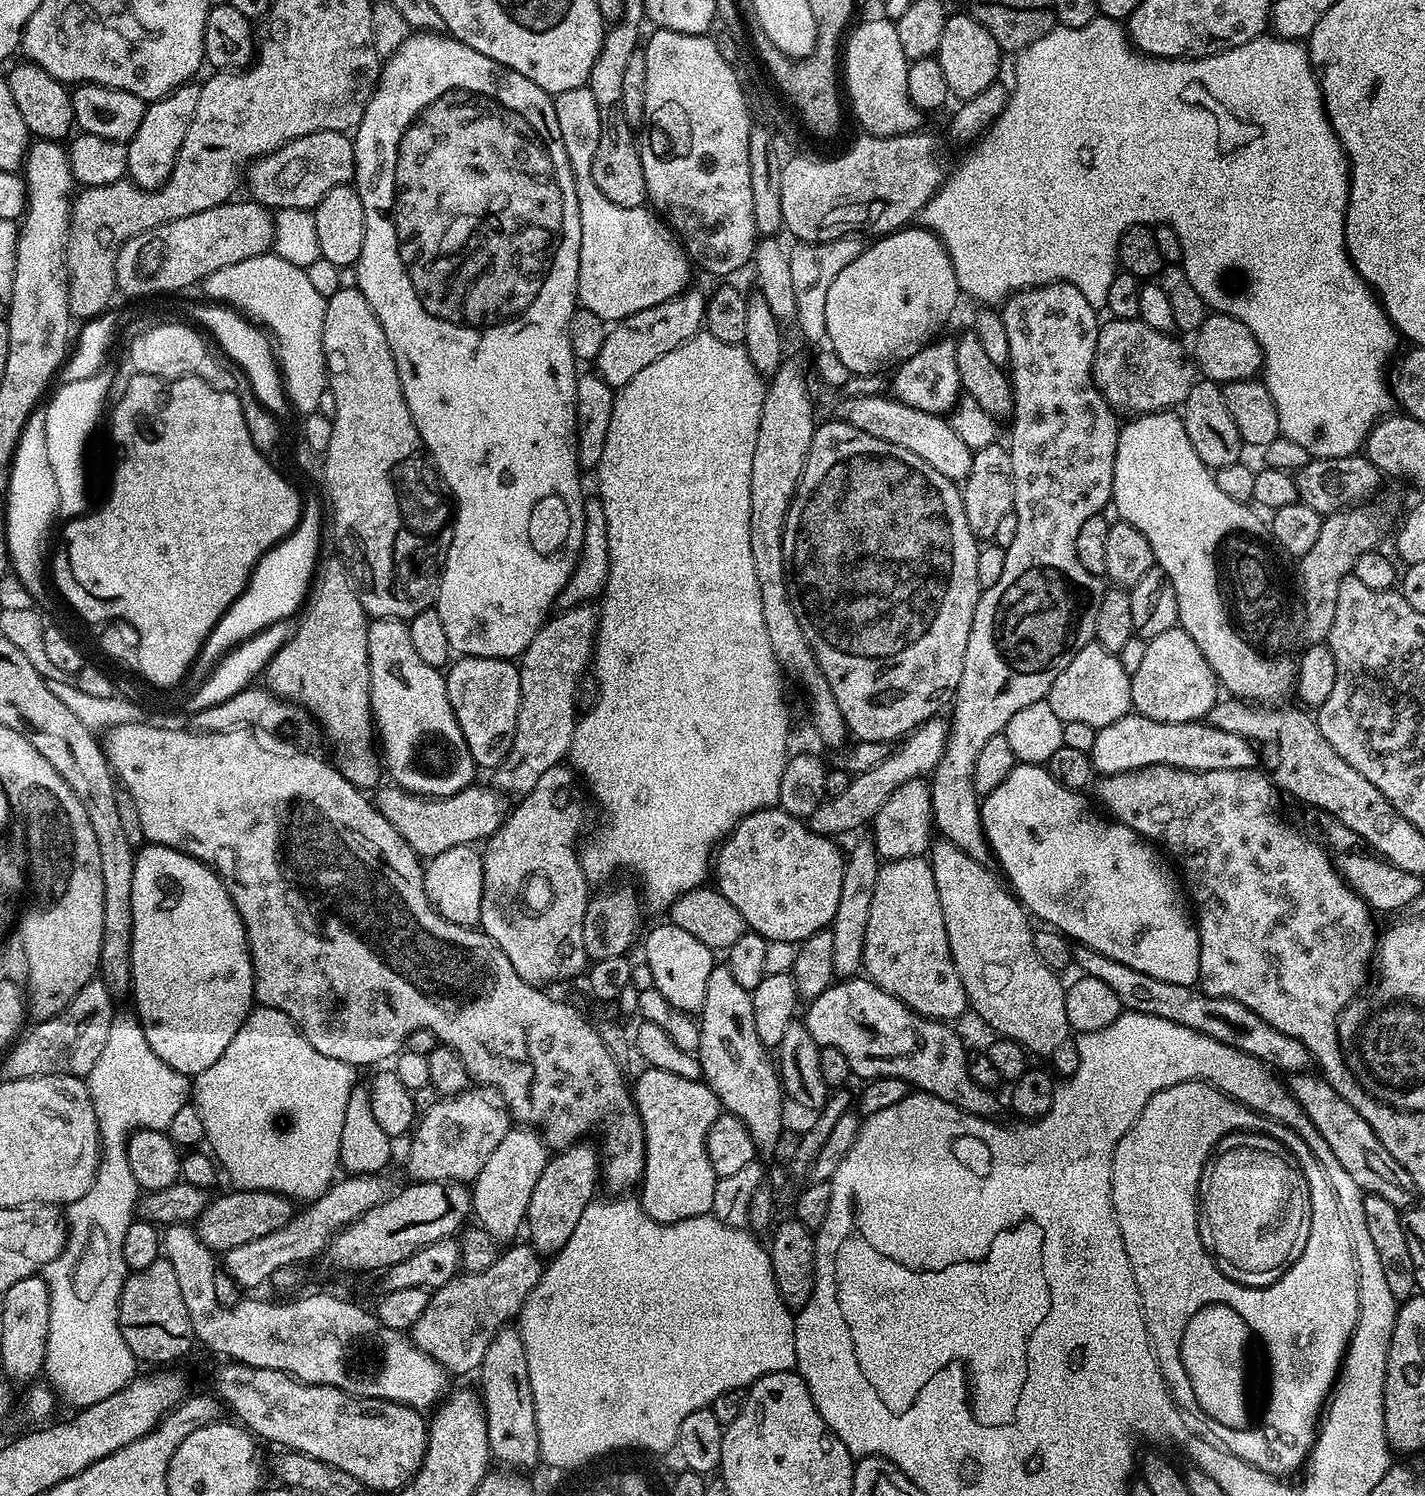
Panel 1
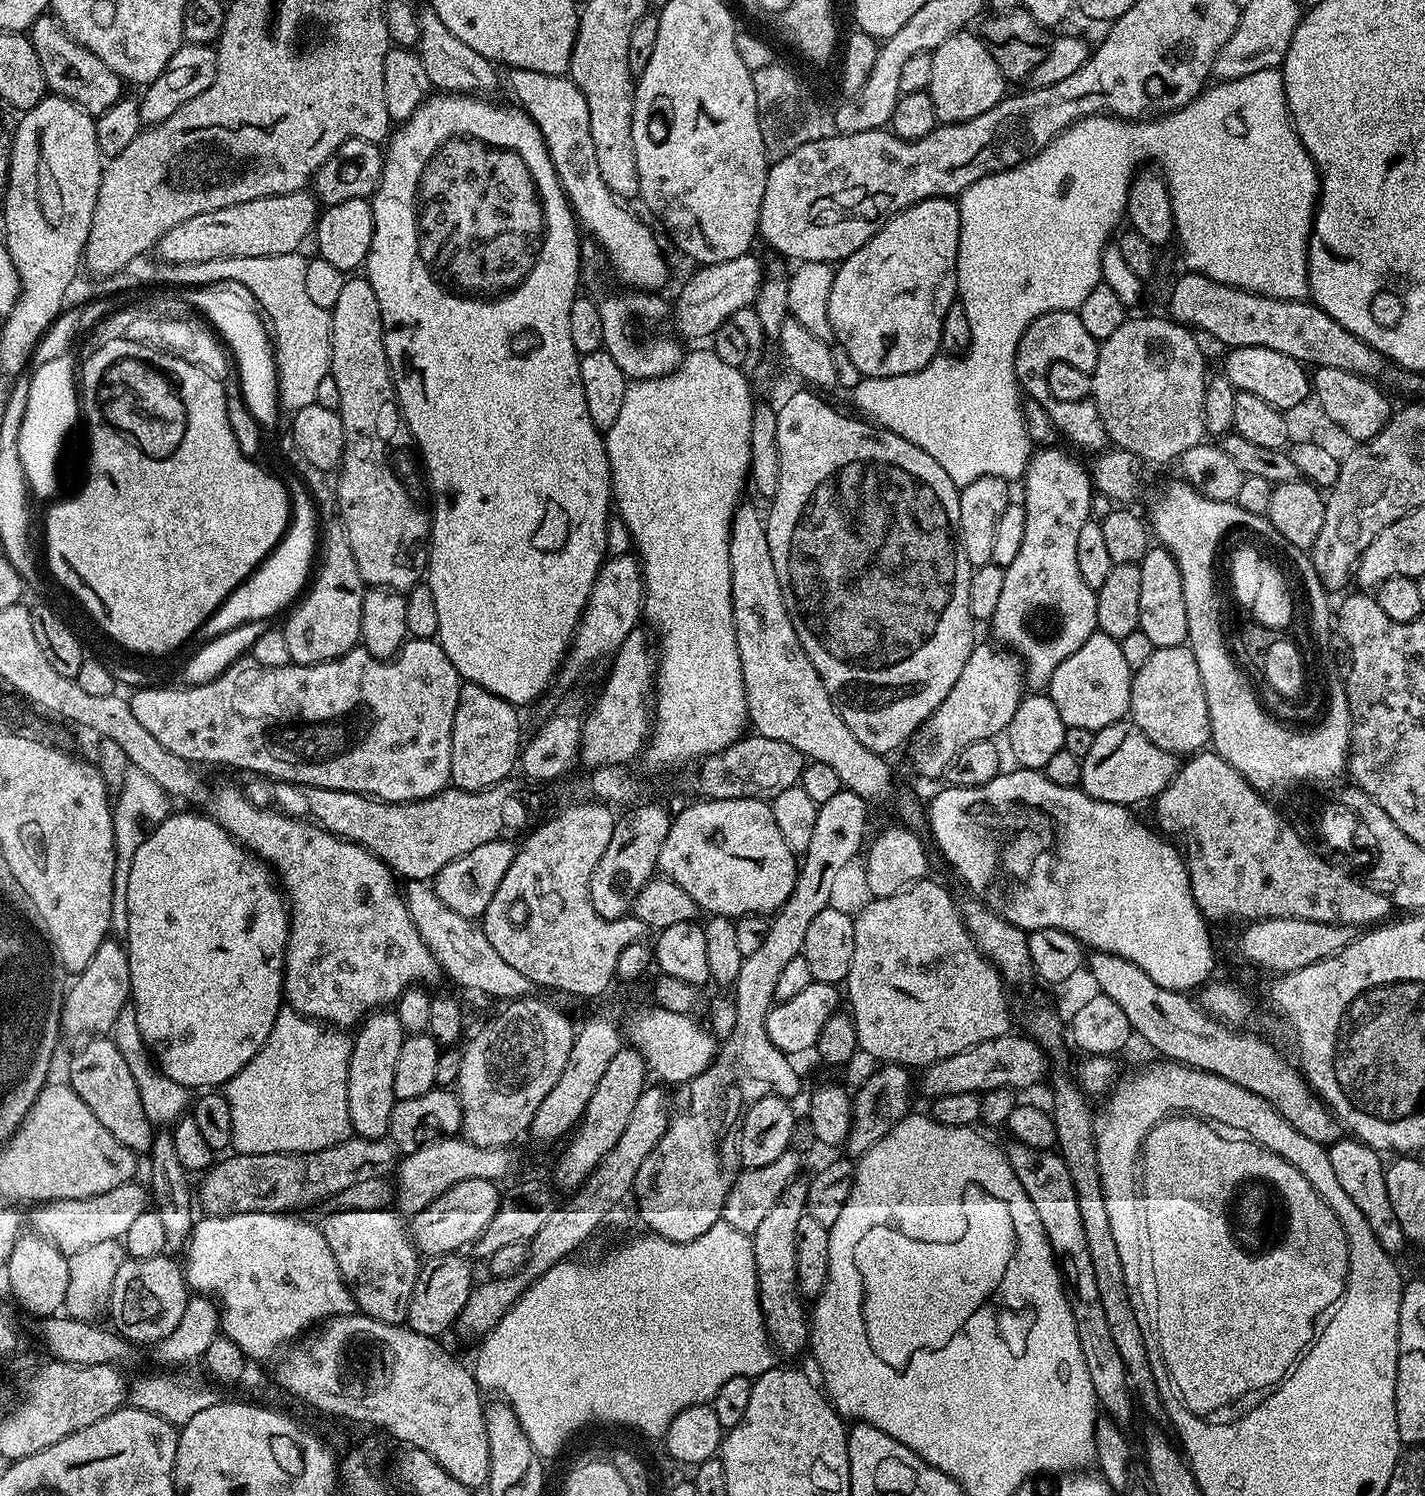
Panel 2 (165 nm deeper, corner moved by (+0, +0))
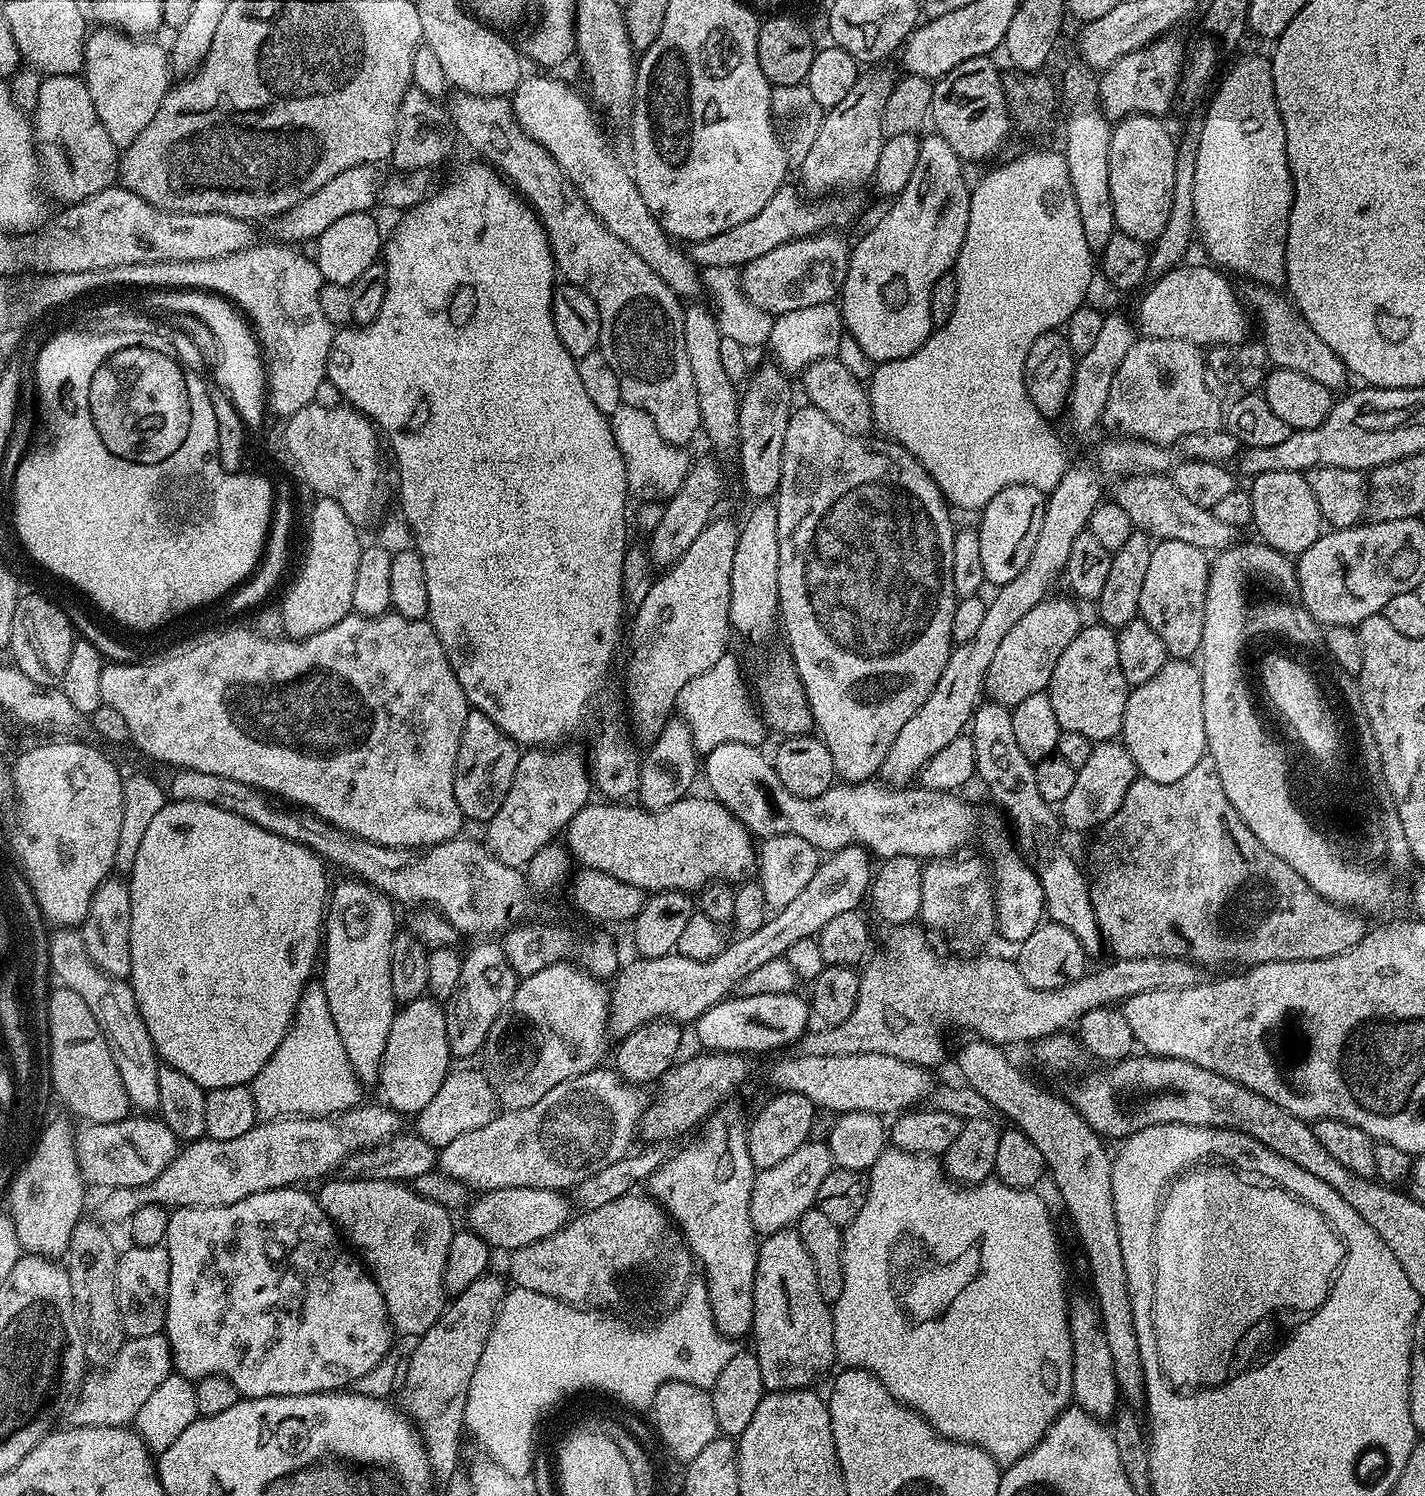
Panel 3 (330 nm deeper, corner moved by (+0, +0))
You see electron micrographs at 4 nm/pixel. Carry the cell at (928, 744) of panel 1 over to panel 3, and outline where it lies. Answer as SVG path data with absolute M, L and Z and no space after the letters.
M1043 600L1006 633L1006 638L1002 638L994 653L994 662L990 662L990 670L984 676L984 691L989 701L1015 706L1030 698L1030 694L1047 689L1054 666L1058 666L1058 658L1062 658L1062 650L1070 646L1082 627L1077 605L1068 600Z

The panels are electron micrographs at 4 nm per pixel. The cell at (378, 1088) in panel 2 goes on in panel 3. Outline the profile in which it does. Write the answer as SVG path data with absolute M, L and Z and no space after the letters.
M348 878L340 885L333 887L330 892L330 899L326 905L326 919L322 929L322 968L324 964L324 977L322 983L326 990L326 1002L330 1002L330 1018L334 1018L334 1026L338 1026L338 1038L342 1038L342 1046L346 1046L346 1058L350 1058L350 1066L354 1070L356 1077L360 1079L361 1085L375 1085L380 1078L380 1067L386 1054L386 1040L390 1038L390 1026L394 1026L394 1018L398 1011L398 1002L394 998L394 990L390 986L390 958L392 957L392 943L398 931L396 925L396 912L393 901L384 893L368 884L367 881L359 878Z

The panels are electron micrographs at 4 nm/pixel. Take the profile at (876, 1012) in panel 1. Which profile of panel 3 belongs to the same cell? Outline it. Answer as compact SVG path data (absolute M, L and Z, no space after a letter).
M795 991L778 994L754 994L753 997L744 997L739 994L731 998L720 1000L710 1006L694 1021L696 1040L701 1044L701 1049L708 1052L739 1052L753 1054L752 1052L770 1052L774 1048L784 1048L787 1044L795 1045L800 1037L809 1031L810 1004L798 996Z

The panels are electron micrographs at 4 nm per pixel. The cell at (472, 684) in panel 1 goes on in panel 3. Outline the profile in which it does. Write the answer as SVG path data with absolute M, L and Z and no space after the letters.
M469 711L466 726L462 730L462 742L458 746L456 773L454 774L454 798L469 821L487 822L498 814L510 782L514 782L514 770L518 770L521 749L505 732L481 712Z

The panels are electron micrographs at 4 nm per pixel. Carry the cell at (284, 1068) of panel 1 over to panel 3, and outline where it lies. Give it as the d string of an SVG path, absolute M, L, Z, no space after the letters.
M309 982L304 988L288 1032L250 1087L257 1113L264 1118L335 1116L361 1103L362 1085L350 1066L350 1058L346 1058L338 1026L330 1018L330 1002L326 1002L323 983Z

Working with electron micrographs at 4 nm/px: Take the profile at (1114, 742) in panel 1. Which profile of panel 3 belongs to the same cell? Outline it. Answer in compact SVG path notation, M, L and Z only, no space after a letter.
M1097 743L1086 766L1076 769L1074 787L1070 789L1070 794L1066 794L1064 801L1058 805L1058 816L1063 827L1072 832L1089 831L1088 833L1099 829L1118 810L1118 806L1122 806L1126 790L1130 790L1130 786L1137 779L1136 763L1123 743Z

